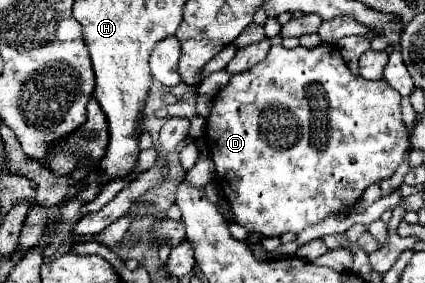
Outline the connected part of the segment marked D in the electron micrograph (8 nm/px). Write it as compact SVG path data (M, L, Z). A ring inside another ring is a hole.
M282 44L272 46L268 56L258 62L256 66L252 66L250 70L232 74L230 82L226 88L222 88L216 96L214 96L214 106L212 112L206 120L206 138L210 140L210 150L212 150L212 158L216 164L216 182L222 186L222 192L228 200L228 204L232 206L234 214L236 214L236 222L242 224L248 232L262 232L264 236L282 236L286 232L300 232L306 226L314 226L318 222L322 222L328 214L340 214L340 212L348 212L364 194L364 190L384 178L390 178L396 168L400 166L400 162L404 160L404 156L408 154L408 136L406 136L406 128L402 124L402 114L400 114L400 96L398 92L394 92L394 88L390 88L390 84L386 84L386 80L366 80L362 76L352 76L350 68L346 66L346 62L340 56L340 50L334 44L320 44L312 50L308 48L284 48Z

